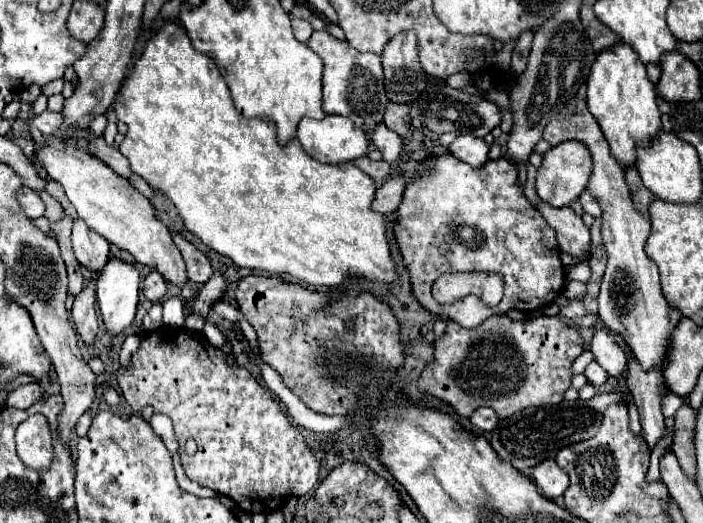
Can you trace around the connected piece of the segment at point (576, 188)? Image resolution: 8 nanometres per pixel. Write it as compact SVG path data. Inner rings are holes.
M562 142L550 148L548 154L544 156L536 176L536 192L540 200L546 202L548 206L564 208L564 206L570 206L586 190L590 174L592 174L592 158L588 148L582 146L580 142Z

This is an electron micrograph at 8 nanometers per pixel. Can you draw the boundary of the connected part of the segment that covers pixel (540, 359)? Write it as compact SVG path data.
M494 314L486 318L474 330L466 330L448 320L446 334L434 342L434 360L426 364L420 374L418 388L422 394L434 396L454 408L458 416L470 416L480 406L496 410L498 418L506 418L526 406L550 406L564 398L564 390L570 386L572 362L584 352L584 340L580 334L564 324L558 316L538 316L532 320L510 320L506 314Z

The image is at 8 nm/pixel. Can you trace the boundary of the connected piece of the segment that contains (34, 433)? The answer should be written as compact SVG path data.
M42 414L26 418L16 430L16 452L32 470L48 470L54 458L52 430Z

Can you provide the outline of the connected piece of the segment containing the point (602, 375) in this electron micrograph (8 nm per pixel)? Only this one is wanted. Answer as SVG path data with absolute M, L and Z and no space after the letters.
M594 360L594 362L590 362L590 364L586 366L584 376L588 378L588 382L592 382L592 384L596 384L596 386L604 384L604 382L606 382L606 378L608 378L608 374L602 370L602 366L598 366L598 362L596 362L596 360Z

